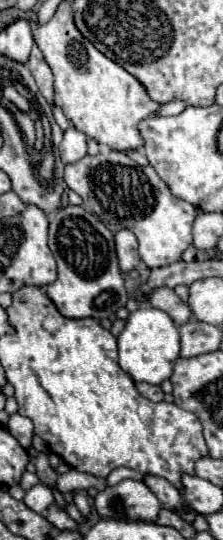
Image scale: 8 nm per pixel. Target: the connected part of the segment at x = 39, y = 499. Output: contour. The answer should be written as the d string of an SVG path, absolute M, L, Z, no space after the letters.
M39 483L39 485L31 487L31 489L25 493L23 503L27 503L27 507L33 509L35 513L43 515L45 509L53 503L53 493L51 493L51 489L49 489L47 485L41 485L41 483Z

